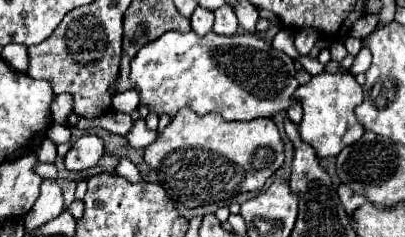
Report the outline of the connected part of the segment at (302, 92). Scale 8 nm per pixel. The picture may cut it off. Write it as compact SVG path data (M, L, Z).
M314 75L310 83L298 87L296 97L304 109L304 119L298 125L302 141L310 143L318 157L336 157L346 145L352 145L364 135L364 127L354 113L362 103L362 87L350 75Z

